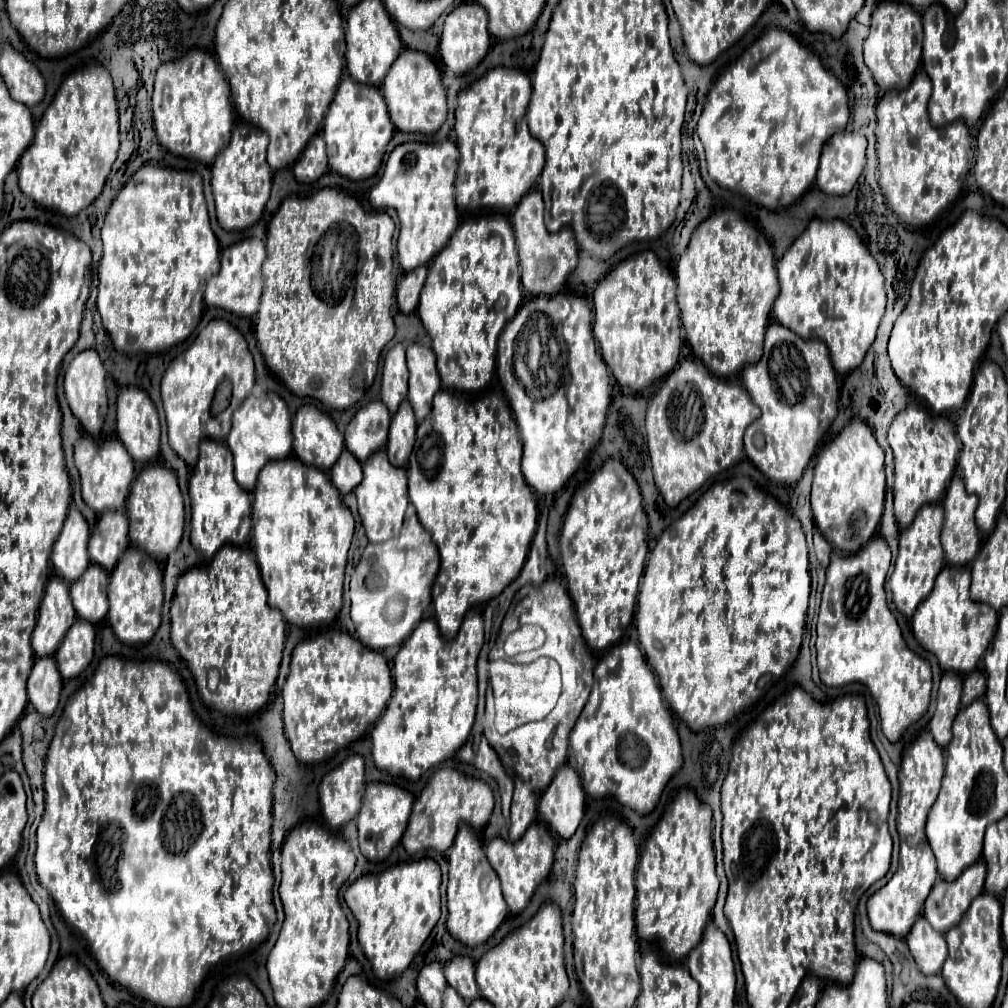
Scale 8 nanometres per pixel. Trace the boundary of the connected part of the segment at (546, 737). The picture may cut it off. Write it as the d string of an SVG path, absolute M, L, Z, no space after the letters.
M548 579L546 583L542 583L542 587L524 587L518 595L522 597L514 597L512 605L502 621L500 627L500 635L496 639L496 645L490 653L490 659L510 659L502 653L502 645L508 633L512 633L514 629L518 629L518 625L522 623L532 623L532 625L540 625L546 633L546 641L540 649L530 651L530 653L520 653L518 655L518 663L528 663L530 659L538 659L538 657L552 657L558 661L560 669L562 669L562 693L560 699L556 703L556 707L548 713L546 719L542 721L534 721L534 723L526 723L506 735L498 735L490 723L490 719L486 717L486 727L484 727L484 735L486 739L492 743L492 747L498 751L504 767L508 771L512 771L512 767L522 775L528 777L532 781L532 787L536 793L544 791L554 773L558 771L558 767L562 767L566 763L568 757L568 733L574 725L574 721L578 719L582 707L588 701L590 689L592 689L592 671L594 671L594 657L586 645L586 641L582 639L582 631L576 619L576 611L572 605L572 599L568 595L568 589L556 581L556 579Z

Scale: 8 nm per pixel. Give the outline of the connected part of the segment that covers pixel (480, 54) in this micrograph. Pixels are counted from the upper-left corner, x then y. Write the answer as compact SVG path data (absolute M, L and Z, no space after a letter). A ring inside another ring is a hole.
M460 3L452 13L448 13L444 21L444 31L440 39L440 55L444 65L452 73L462 75L474 69L484 59L488 49L490 49L490 33L488 33L486 11L482 11L482 7L478 7L476 3Z

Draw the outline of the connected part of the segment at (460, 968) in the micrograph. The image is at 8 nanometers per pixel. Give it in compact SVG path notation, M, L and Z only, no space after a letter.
M452 957L444 965L444 975L450 987L454 987L466 1001L478 997L478 985L474 983L474 961L470 957Z

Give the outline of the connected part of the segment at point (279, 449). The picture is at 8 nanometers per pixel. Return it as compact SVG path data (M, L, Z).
M250 395L242 407L232 417L232 431L226 439L232 455L234 455L234 469L236 469L236 481L242 489L252 491L256 485L256 477L260 469L266 465L266 461L272 459L284 459L292 451L292 439L290 439L290 413L284 403L284 399L274 395Z

